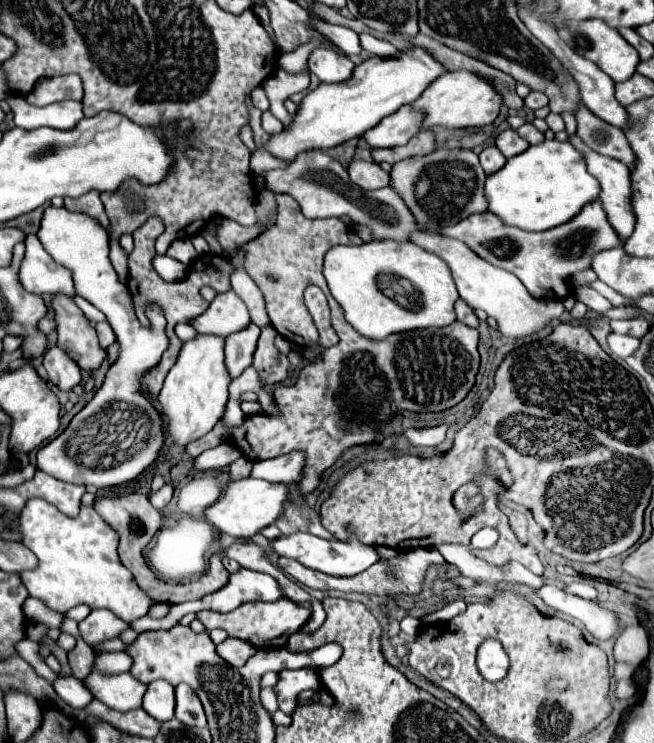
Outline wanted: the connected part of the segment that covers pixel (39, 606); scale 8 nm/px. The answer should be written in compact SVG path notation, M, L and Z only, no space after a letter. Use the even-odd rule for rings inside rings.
M28 598L24 604L24 612L26 612L28 620L42 622L50 628L60 628L60 622L64 618L60 612L54 612L46 604L42 604L42 600L38 600L38 598Z

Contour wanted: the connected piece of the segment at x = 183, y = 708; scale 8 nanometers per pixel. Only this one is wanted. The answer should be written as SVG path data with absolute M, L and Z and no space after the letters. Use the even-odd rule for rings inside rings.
M188 684L176 686L176 718L186 726L206 726L206 716L200 698Z

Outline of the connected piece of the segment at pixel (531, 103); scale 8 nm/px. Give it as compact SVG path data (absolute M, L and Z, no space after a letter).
M530 92L526 98L524 98L524 104L530 108L530 110L538 110L538 108L544 108L548 104L548 98L546 94L542 92Z

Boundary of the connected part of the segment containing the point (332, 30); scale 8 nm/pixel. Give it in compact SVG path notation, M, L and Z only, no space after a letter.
M312 20L312 26L318 32L322 32L326 40L330 40L338 48L342 48L346 52L346 56L352 56L352 54L358 56L362 52L360 38L354 30L344 28L344 26L334 26L334 24L328 24L328 22L322 22L322 20Z

